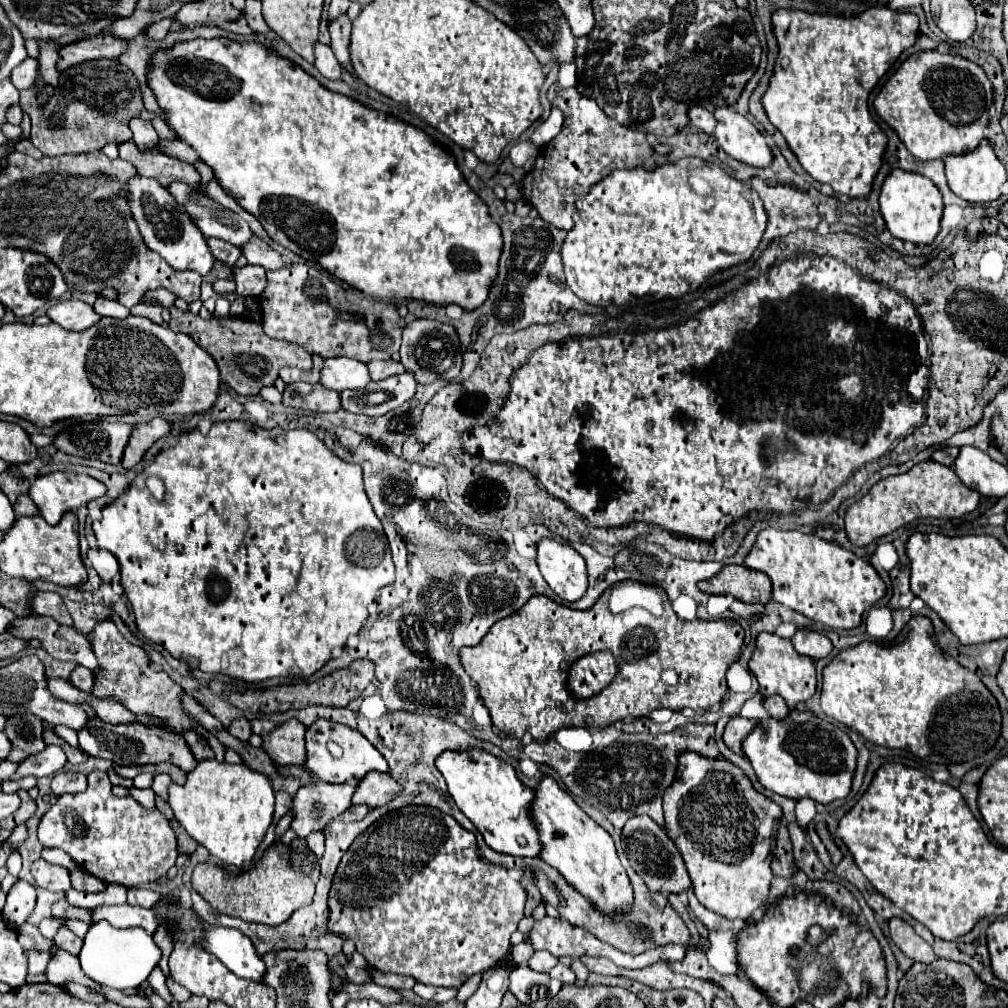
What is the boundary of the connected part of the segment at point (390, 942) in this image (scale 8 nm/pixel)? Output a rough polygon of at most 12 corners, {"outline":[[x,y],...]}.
{"outline":[[424,805],[342,857],[328,929],[368,965],[460,987],[526,889]]}

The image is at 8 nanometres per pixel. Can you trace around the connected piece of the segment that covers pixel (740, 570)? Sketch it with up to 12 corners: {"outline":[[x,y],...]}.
{"outline":[[724,565],[698,587],[744,603],[770,601],[770,579],[744,565]]}

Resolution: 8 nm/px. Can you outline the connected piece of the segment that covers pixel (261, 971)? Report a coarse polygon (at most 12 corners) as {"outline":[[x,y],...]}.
{"outline":[[210,925],[202,945],[234,975],[264,981],[266,963],[238,929]]}

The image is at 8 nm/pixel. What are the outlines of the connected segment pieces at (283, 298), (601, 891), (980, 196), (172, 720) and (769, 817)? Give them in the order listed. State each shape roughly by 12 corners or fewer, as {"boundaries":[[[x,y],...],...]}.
{"boundaries":[[[292,263],[266,271],[264,333],[362,363],[400,349],[396,305]],[[554,777],[534,787],[540,859],[606,915],[632,903],[606,829]],[[984,139],[944,159],[960,199],[988,203],[1002,195],[1004,165]],[[110,617],[88,643],[98,659],[94,697],[156,717],[176,733],[204,735],[215,759],[226,747],[182,707],[184,689],[150,669]],[[722,757],[680,759],[666,831],[706,909],[750,921],[782,809]]]}

